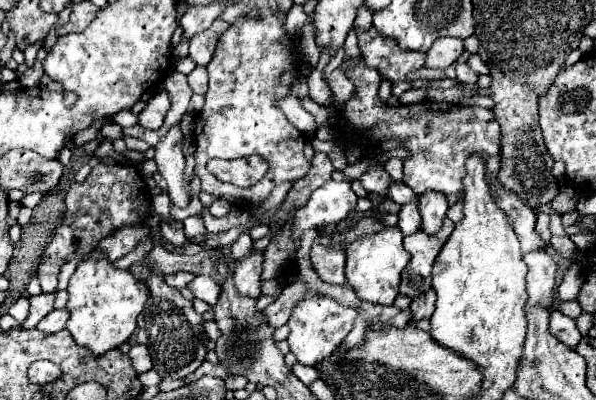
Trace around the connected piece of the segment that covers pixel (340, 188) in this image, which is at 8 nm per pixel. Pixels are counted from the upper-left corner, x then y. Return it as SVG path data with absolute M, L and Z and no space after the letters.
M328 180L324 186L312 192L306 206L296 212L294 218L294 238L300 244L302 230L318 228L322 224L336 224L348 216L348 212L356 206L358 196L350 190L350 182L334 182Z

